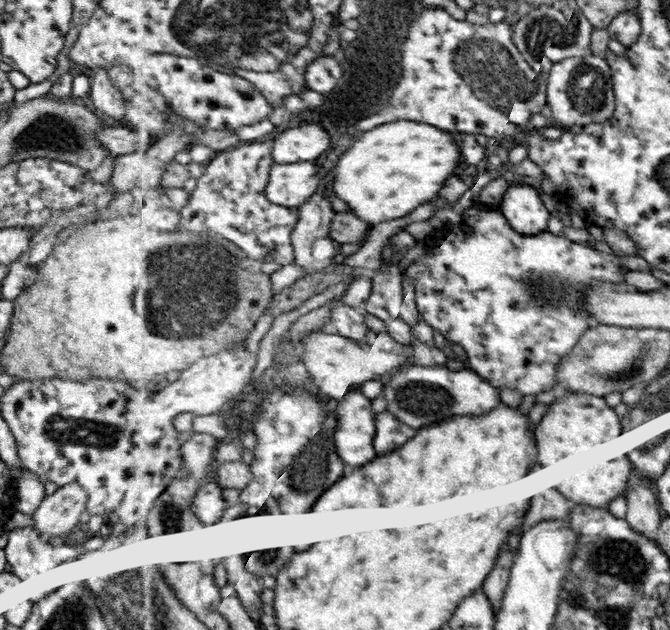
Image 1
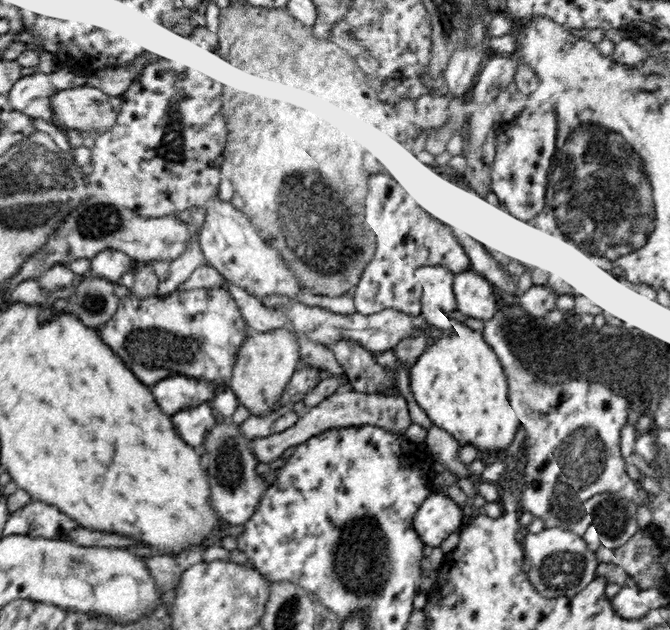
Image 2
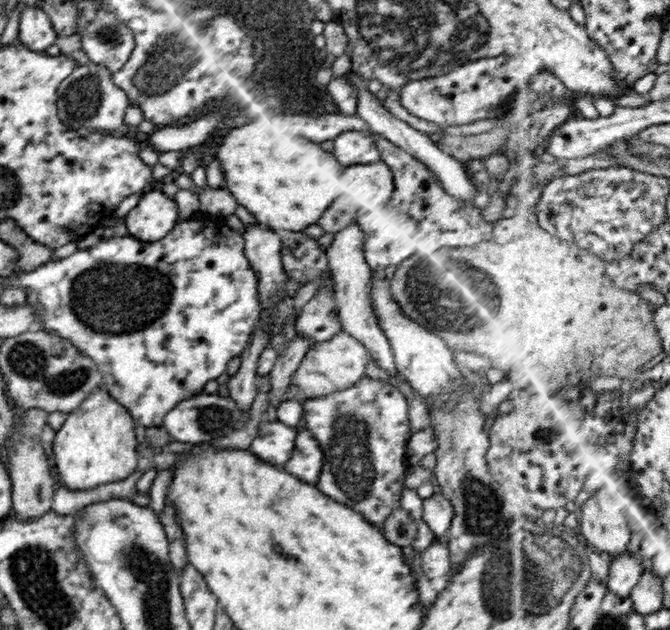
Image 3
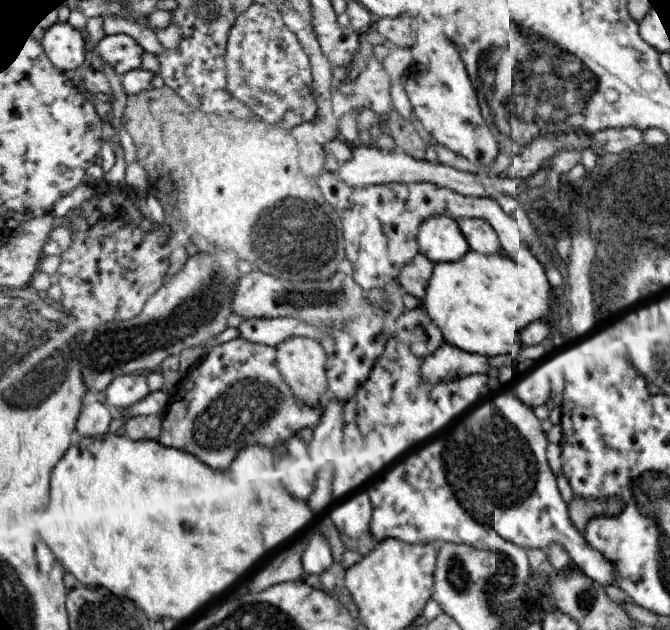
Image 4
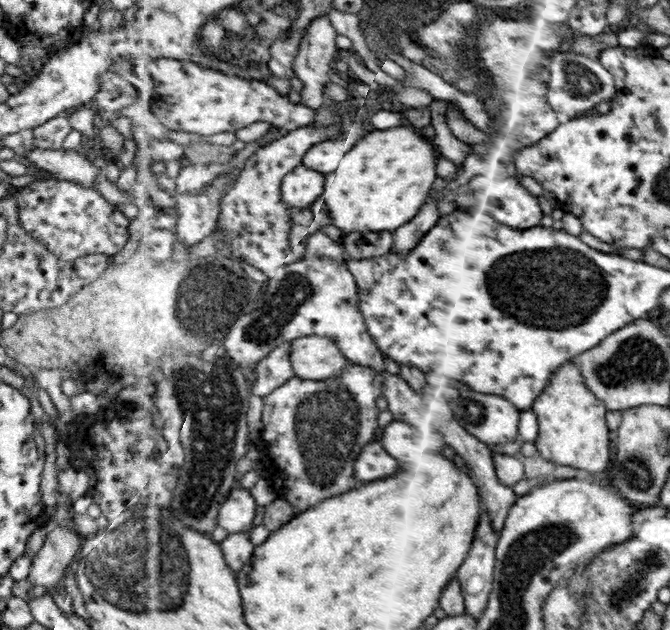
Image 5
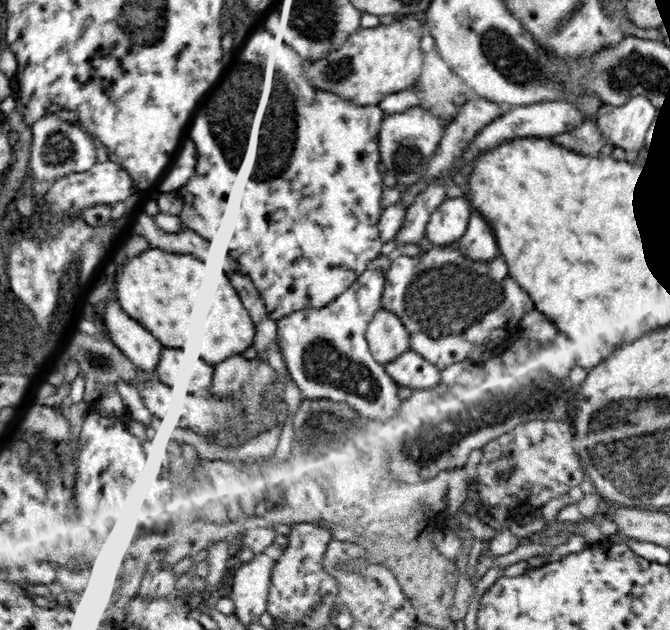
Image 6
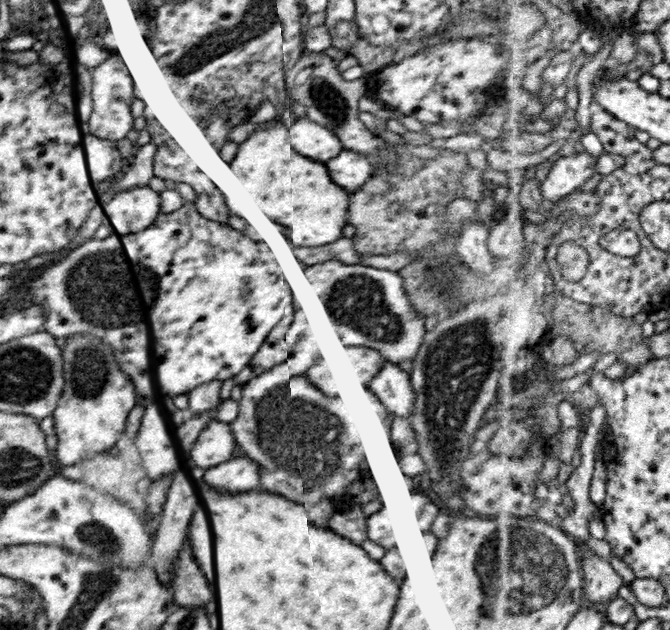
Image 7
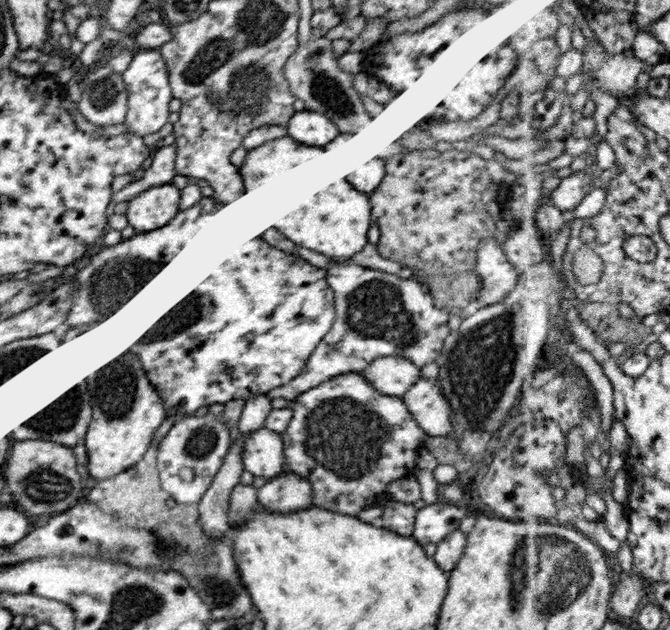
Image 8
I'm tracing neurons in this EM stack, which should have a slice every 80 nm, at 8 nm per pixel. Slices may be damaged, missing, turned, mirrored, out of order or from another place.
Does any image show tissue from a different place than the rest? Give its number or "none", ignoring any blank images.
none

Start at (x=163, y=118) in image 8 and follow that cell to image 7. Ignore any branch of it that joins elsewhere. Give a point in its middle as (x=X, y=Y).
(x=110, y=92)

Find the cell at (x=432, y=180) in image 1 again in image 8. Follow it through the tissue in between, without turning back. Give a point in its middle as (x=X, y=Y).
(x=313, y=209)

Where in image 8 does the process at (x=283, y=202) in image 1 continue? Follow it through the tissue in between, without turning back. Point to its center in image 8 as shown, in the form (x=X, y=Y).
(x=364, y=174)

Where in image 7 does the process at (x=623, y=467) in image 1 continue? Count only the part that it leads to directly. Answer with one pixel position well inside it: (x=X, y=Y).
(x=89, y=415)

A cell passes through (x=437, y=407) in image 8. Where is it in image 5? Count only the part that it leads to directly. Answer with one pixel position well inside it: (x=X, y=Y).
(x=276, y=371)

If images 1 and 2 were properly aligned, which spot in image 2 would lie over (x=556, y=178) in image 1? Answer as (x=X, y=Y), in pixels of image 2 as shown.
(x=472, y=549)

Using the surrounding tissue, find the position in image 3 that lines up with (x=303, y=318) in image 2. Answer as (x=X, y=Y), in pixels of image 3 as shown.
(x=369, y=322)

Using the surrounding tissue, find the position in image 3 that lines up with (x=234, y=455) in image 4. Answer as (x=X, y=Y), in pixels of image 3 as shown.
(x=319, y=469)

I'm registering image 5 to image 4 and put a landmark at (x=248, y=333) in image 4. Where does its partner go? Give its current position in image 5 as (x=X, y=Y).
(x=269, y=383)

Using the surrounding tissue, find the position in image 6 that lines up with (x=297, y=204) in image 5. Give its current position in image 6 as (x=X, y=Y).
(x=213, y=375)

